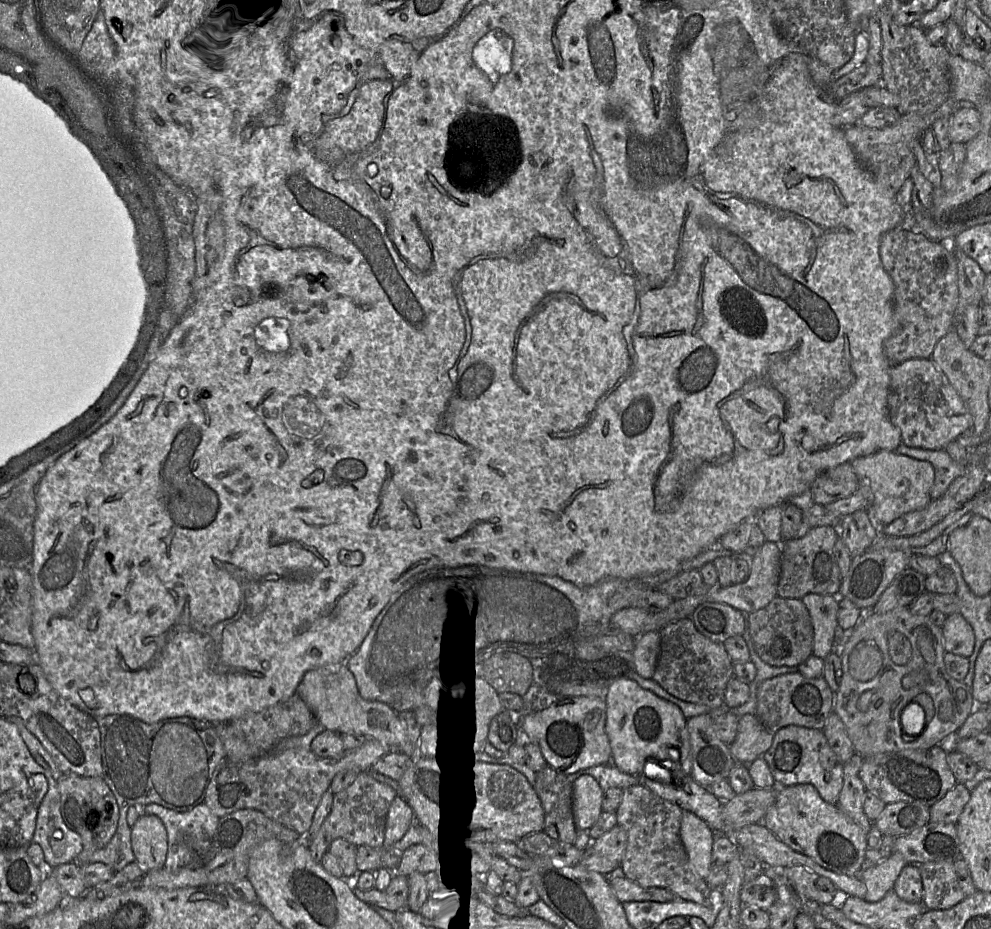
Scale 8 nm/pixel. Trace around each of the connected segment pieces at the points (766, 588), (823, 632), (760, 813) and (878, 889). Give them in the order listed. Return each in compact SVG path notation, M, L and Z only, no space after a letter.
M765 541L752 558L747 580L729 587L712 587L709 602L727 604L742 613L764 608L777 597L780 558L781 544Z
M840 592L835 595L820 595L816 593L807 594L801 600L806 606L812 621L813 626L813 650L812 655L825 659L834 649L834 637L838 628L837 612L838 602L837 598Z
M752 788L723 803L723 818L734 828L760 823L777 796L775 789Z
M891 853L876 865L864 867L859 874L860 880L866 887L864 900L867 902L880 901L894 884L902 869L907 866L906 860L898 853Z

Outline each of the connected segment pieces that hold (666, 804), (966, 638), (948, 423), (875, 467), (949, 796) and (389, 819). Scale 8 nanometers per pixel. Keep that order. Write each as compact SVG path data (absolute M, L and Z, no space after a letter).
M642 784L623 789L622 800L617 808L617 825L627 834L627 846L621 861L625 878L642 887L666 888L672 891L677 899L704 903L709 897L711 889L689 862L687 851L680 836L680 826L683 810L677 804L665 800Z
M960 612L948 615L941 628L945 651L969 658L974 649L975 637L963 615Z
M932 359L907 360L892 366L889 375L889 418L900 429L906 446L945 450L950 442L969 431L973 423L969 409Z
M879 450L850 462L858 479L858 490L867 502L867 513L877 526L886 526L904 514L922 510L931 501L935 471L928 461L917 460L895 451Z
M957 783L940 801L930 807L929 824L956 824L970 796L971 792L965 784Z
M397 795L386 817L383 847L391 848L404 836L413 823L416 822L412 808L400 795Z

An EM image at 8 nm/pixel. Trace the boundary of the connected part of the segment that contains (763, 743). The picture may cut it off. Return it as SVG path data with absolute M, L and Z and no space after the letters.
M754 714L739 718L735 740L729 745L737 763L748 765L771 747L774 733L770 732Z

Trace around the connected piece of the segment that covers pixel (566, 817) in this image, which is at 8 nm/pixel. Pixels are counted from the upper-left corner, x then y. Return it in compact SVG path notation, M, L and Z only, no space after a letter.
M546 764L536 772L533 785L544 811L543 831L551 838L566 844L574 844L576 836L576 826L572 808L572 793L573 782L578 777L578 772L565 775Z

